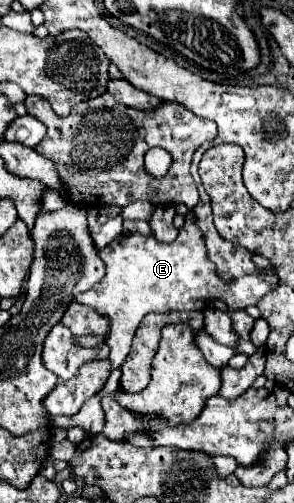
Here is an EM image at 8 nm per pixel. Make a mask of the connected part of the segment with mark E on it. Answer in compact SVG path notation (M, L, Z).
M194 211L186 213L184 223L176 241L160 243L152 235L122 233L108 247L100 251L106 263L106 275L90 291L76 297L78 303L96 309L112 321L110 335L106 339L110 347L110 369L118 369L134 337L134 331L144 315L148 313L170 313L170 311L206 311L218 309L224 313L244 311L256 305L266 293L278 285L276 275L246 275L240 279L224 281L216 275L214 263L208 259L204 235L196 223Z

